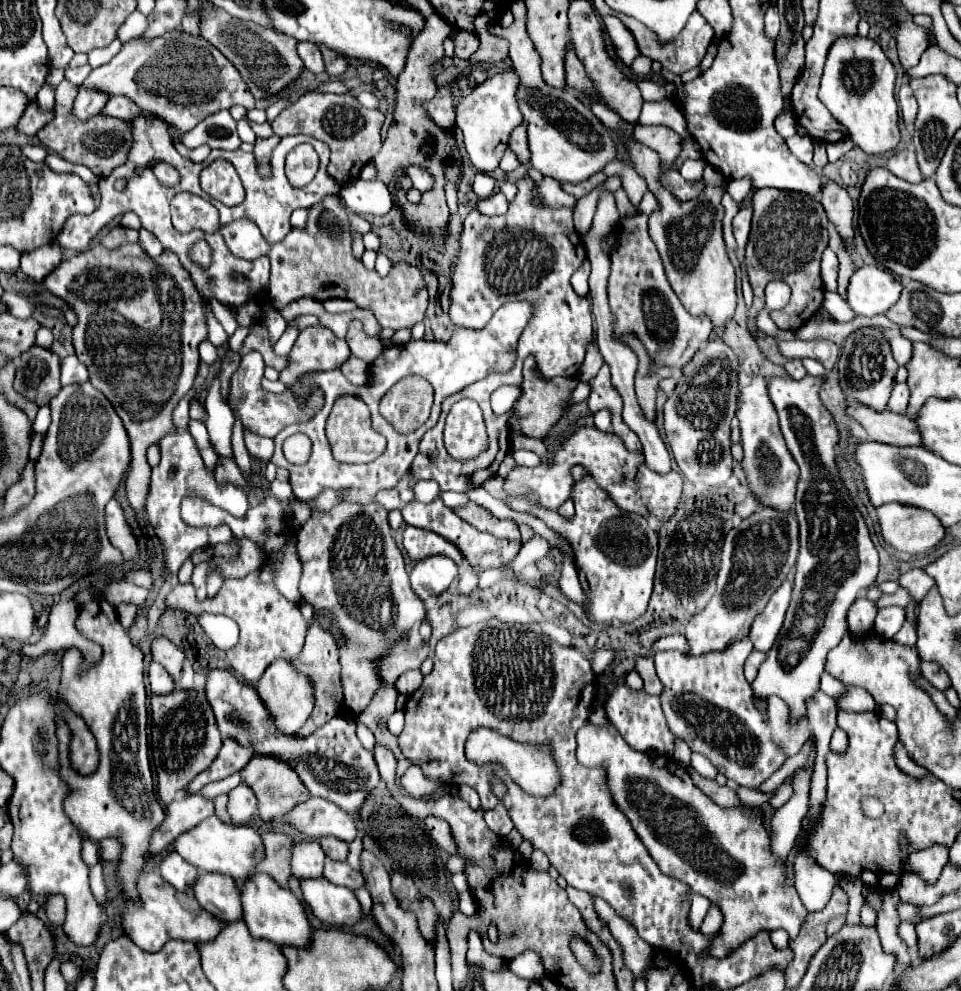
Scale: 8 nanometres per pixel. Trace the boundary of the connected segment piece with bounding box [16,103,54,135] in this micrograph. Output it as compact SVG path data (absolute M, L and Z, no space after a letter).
M32 103L32 105L28 105L28 109L24 111L24 115L20 117L20 123L16 123L16 131L18 131L18 133L24 133L24 135L36 135L36 131L38 131L44 123L48 123L52 117L54 117L52 111L50 111L50 113L40 113L38 105Z

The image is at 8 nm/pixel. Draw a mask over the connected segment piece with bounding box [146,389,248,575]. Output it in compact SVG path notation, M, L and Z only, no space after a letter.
M192 389L182 401L180 405L174 409L173 421L176 427L174 437L172 439L161 439L157 445L160 450L160 463L158 467L152 469L152 485L150 485L150 493L148 493L148 501L146 501L146 515L148 521L156 533L156 537L162 543L162 555L164 555L164 575L174 575L180 565L200 547L214 547L216 543L226 543L232 539L232 533L212 533L212 527L190 527L182 521L180 517L180 501L184 495L200 495L208 501L212 501L214 505L236 513L236 517L242 517L244 511L248 509L248 499L244 489L226 483L224 489L218 487L218 481L214 477L214 471L210 471L200 453L196 451L196 443L188 430L189 403L190 399L196 395L196 391Z

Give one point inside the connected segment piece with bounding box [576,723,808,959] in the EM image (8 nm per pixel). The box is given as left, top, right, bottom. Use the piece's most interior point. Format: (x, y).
(723, 854)

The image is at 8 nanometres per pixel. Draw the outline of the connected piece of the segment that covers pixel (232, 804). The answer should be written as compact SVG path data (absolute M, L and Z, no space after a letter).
M240 783L228 793L228 813L234 825L248 823L258 813L258 801L246 783Z

